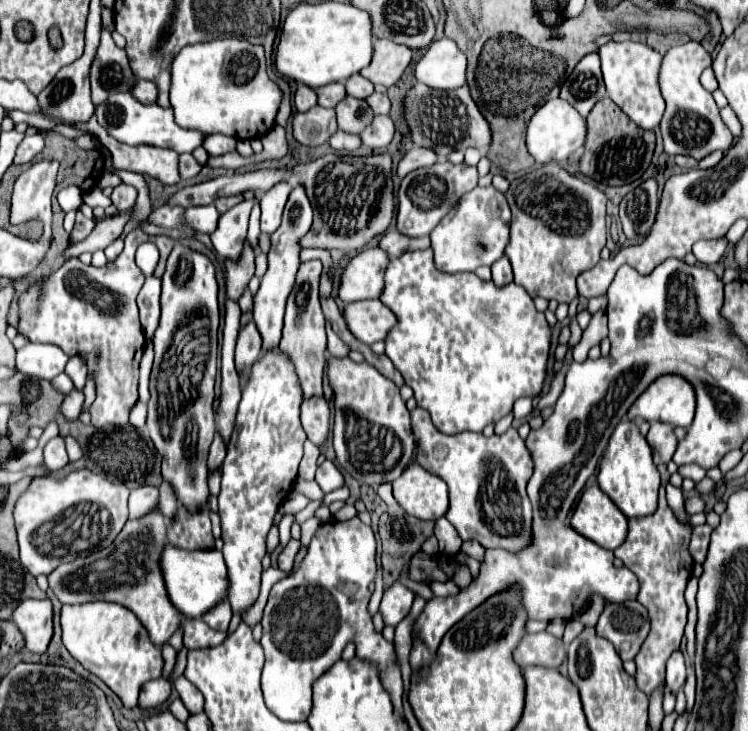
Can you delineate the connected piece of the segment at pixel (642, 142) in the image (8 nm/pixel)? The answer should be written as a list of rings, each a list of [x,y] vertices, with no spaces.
[[[608,97],[600,99],[590,115],[586,117],[586,143],[584,143],[584,155],[580,157],[580,173],[586,177],[592,177],[594,181],[600,181],[604,185],[626,185],[636,181],[650,165],[652,161],[652,153],[654,153],[654,131],[646,131],[636,127],[636,123],[632,123],[624,111],[620,107],[616,107],[616,103],[612,103]]]

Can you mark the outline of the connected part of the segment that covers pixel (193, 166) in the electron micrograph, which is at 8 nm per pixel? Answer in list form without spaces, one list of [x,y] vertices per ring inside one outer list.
[[[190,153],[180,155],[180,175],[182,175],[182,179],[196,177],[200,169],[202,169],[202,165],[200,165],[200,163],[190,155]]]

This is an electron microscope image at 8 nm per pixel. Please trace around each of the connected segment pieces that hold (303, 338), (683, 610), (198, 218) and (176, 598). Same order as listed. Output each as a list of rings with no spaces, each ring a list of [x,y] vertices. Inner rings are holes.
[[[318,259],[306,261],[300,265],[294,289],[288,297],[284,331],[282,331],[282,341],[280,341],[280,351],[286,353],[288,359],[292,359],[292,363],[294,363],[294,369],[296,369],[296,375],[300,379],[300,387],[302,387],[304,397],[322,395],[322,375],[324,375],[326,366],[326,319],[322,309],[320,309],[320,301],[318,301],[320,273],[322,273],[322,263]]]
[[[665,486],[658,492],[658,509],[654,515],[640,517],[628,523],[626,541],[614,549],[614,555],[622,559],[622,563],[638,577],[640,591],[638,601],[648,609],[650,617],[650,633],[642,643],[636,661],[636,685],[646,695],[652,695],[664,683],[666,661],[668,657],[680,649],[680,641],[684,635],[688,607],[684,601],[684,589],[692,575],[692,555],[688,551],[692,527],[690,523],[680,523],[674,511],[666,503]]]
[[[206,205],[206,207],[188,207],[186,209],[186,219],[188,219],[190,227],[196,227],[198,231],[204,231],[208,235],[216,229],[218,217],[220,217],[220,213],[212,205]]]
[[[166,543],[160,555],[160,571],[168,597],[172,599],[172,605],[178,609],[178,613],[190,619],[200,617],[204,611],[208,611],[208,607],[214,607],[216,603],[220,603],[220,599],[224,599],[228,577],[226,577],[226,565],[222,553],[216,549],[186,551]]]

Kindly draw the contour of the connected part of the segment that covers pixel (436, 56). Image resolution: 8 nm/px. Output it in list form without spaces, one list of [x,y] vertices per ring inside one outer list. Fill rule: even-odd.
[[[436,39],[414,69],[416,81],[432,89],[456,89],[466,85],[466,57],[452,39]]]

